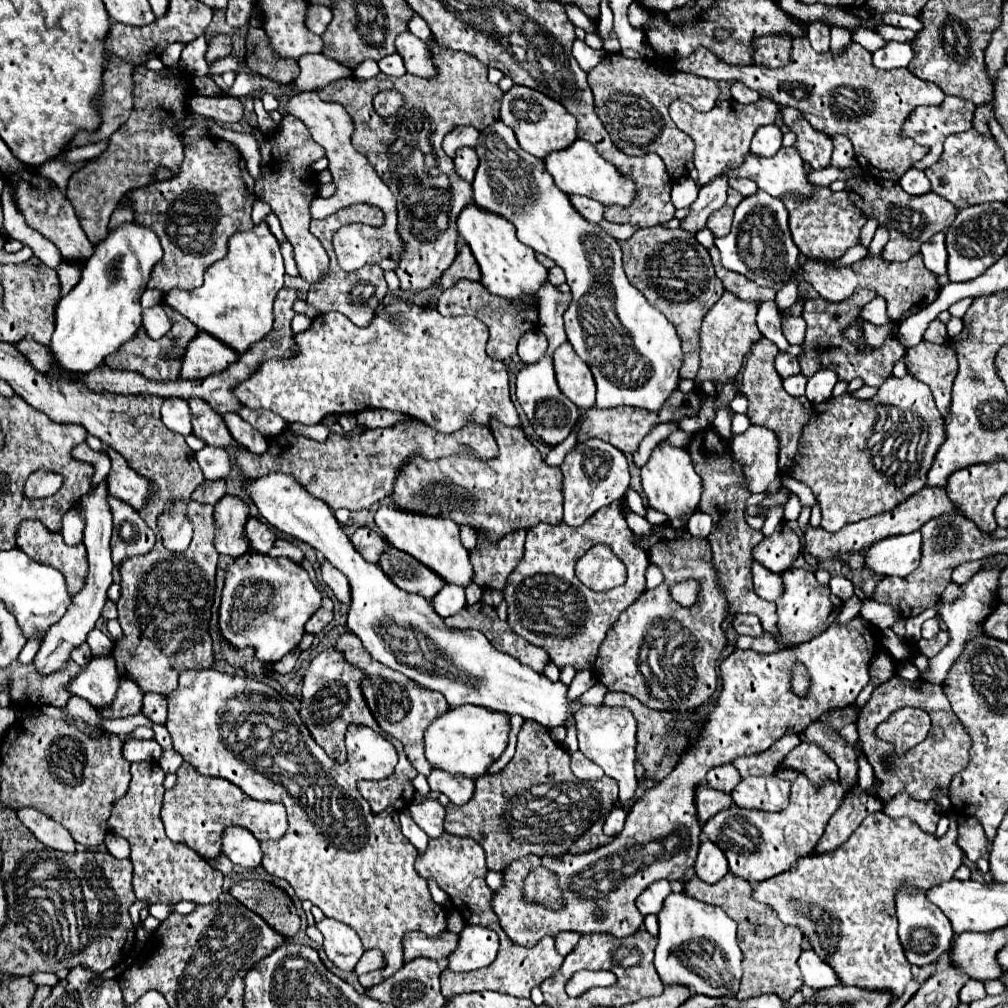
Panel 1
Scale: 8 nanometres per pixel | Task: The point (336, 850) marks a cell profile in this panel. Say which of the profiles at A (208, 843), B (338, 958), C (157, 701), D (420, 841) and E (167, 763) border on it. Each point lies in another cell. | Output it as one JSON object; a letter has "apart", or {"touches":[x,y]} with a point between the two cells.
{"A":{"touches":[246,795]},"B":{"touches":[350,927]},"C":{"touches":[167,710]},"D":{"touches":[404,835]},"E":{"touches":[178,753]}}

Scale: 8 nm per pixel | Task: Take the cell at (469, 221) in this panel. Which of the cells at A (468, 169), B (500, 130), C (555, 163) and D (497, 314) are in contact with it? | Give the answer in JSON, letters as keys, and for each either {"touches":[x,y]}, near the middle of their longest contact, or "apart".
{"A":"apart","B":{"touches":[508,221]},"C":"apart","D":{"touches":[504,297]}}

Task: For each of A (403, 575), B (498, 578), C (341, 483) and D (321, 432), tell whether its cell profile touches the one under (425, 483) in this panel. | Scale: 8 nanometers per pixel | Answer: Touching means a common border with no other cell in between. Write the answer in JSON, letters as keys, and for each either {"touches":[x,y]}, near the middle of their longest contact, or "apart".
{"A":"apart","B":{"touches":[501,537]},"C":{"touches":[425,458]},"D":"apart"}

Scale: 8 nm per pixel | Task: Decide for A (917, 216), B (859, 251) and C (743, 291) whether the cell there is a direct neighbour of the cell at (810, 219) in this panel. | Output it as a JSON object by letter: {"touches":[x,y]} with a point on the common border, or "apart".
{"A":{"touches":[854,204]},"B":{"touches":[846,252]},"C":"apart"}

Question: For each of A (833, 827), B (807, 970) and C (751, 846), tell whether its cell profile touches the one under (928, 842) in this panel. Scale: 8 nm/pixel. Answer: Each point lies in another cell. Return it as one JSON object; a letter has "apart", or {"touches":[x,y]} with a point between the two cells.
{"A":{"touches":[850,834]},"B":{"touches":[827,963]},"C":{"touches":[784,870]}}

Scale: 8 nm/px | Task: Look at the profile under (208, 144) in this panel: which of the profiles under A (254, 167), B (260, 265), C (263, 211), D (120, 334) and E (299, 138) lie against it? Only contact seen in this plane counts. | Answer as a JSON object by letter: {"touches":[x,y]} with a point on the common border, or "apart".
{"A":{"touches":[245,164]},"B":{"touches":[211,265]},"C":{"touches":[251,212]},"D":{"touches":[160,245]},"E":{"touches":[254,190]}}

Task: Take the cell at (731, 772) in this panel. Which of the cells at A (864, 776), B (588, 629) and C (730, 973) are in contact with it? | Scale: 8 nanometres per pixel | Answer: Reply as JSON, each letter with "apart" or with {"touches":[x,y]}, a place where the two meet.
{"A":"apart","B":"apart","C":"apart"}

